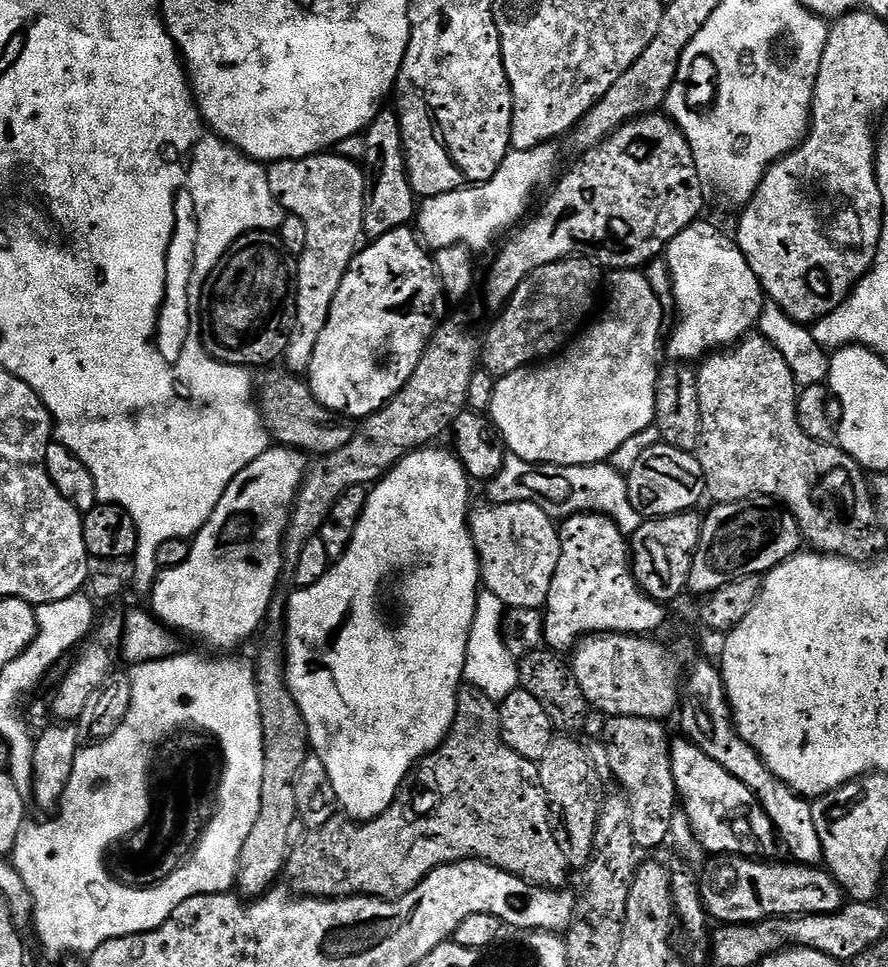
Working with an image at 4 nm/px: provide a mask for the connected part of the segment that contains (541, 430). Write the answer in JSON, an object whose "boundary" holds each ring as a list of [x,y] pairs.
{"boundary":[[[634,268],[609,271],[608,305],[596,321],[593,319],[559,354],[497,379],[490,415],[511,455],[531,464],[603,464],[611,461],[627,440],[655,425],[656,343],[664,308],[644,274]]]}

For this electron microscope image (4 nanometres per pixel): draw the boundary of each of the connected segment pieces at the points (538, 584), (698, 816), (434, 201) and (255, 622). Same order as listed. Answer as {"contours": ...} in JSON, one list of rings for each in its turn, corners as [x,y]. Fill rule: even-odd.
{"contours":[[[[530,502],[489,503],[487,507],[477,512],[475,509],[470,516],[483,587],[498,594],[508,608],[543,609],[548,602],[550,582],[554,582],[554,570],[558,570],[560,533],[557,521]]],[[[673,739],[672,769],[676,783],[676,795],[682,811],[688,815],[692,832],[705,853],[719,856],[742,856],[751,858],[772,858],[778,852],[776,827],[770,822],[766,810],[750,794],[734,774],[722,770],[710,754],[698,750],[688,740]]],[[[549,142],[525,152],[509,151],[508,156],[502,162],[502,166],[498,166],[498,170],[485,184],[473,184],[453,192],[421,199],[414,217],[414,228],[419,239],[432,250],[449,248],[455,244],[462,244],[469,250],[486,248],[492,243],[495,245],[497,243],[496,235],[504,231],[504,233],[507,233],[517,223],[516,215],[523,210],[524,203],[532,196],[532,191],[551,174],[552,163],[556,160],[556,146],[555,143]]],[[[269,446],[236,475],[230,486],[226,486],[226,494],[222,494],[218,506],[214,506],[214,514],[210,514],[199,532],[191,537],[192,549],[186,562],[155,573],[150,589],[150,611],[161,624],[180,634],[185,632],[188,636],[197,636],[206,647],[217,648],[220,654],[227,653],[224,652],[227,648],[238,647],[259,630],[277,595],[276,583],[280,580],[280,570],[286,559],[283,542],[288,530],[288,517],[296,503],[300,483],[304,481],[304,460],[305,453],[297,452],[295,448]]]]}

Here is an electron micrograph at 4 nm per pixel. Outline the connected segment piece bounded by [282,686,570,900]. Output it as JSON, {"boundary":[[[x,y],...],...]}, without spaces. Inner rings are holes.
{"boundary":[[[471,686],[461,687],[460,691],[456,693],[456,720],[452,723],[452,729],[449,730],[448,736],[440,743],[435,752],[423,756],[420,763],[415,764],[408,771],[408,777],[404,779],[402,786],[397,790],[395,798],[392,799],[392,805],[381,816],[357,822],[338,814],[330,822],[326,822],[326,826],[307,829],[303,834],[305,836],[301,840],[299,837],[295,841],[294,847],[289,851],[282,876],[285,881],[288,879],[289,885],[287,884],[287,887],[295,895],[313,900],[341,900],[347,896],[376,896],[379,900],[401,900],[406,894],[410,894],[410,890],[417,888],[434,869],[459,860],[484,860],[518,878],[528,880],[532,884],[539,884],[541,888],[563,889],[568,884],[568,873],[570,873],[566,855],[562,854],[561,847],[558,846],[557,839],[554,838],[547,796],[543,792],[542,782],[539,780],[537,765],[531,760],[522,758],[522,754],[514,754],[514,750],[510,750],[510,746],[506,746],[500,729],[500,710],[497,701],[486,698],[486,694],[482,694],[482,690]]]}

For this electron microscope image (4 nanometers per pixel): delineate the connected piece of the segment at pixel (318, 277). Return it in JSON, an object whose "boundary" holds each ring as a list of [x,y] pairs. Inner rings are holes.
{"boundary":[[[317,154],[297,160],[277,160],[267,165],[270,194],[274,194],[276,203],[285,213],[302,218],[306,222],[306,248],[294,264],[294,304],[296,300],[296,321],[291,321],[288,332],[288,345],[282,360],[287,371],[293,374],[303,373],[314,356],[314,346],[318,344],[318,334],[326,326],[334,294],[342,286],[342,278],[348,273],[353,256],[364,236],[362,214],[364,213],[364,174],[361,165],[354,160],[347,160],[339,154]]]}

